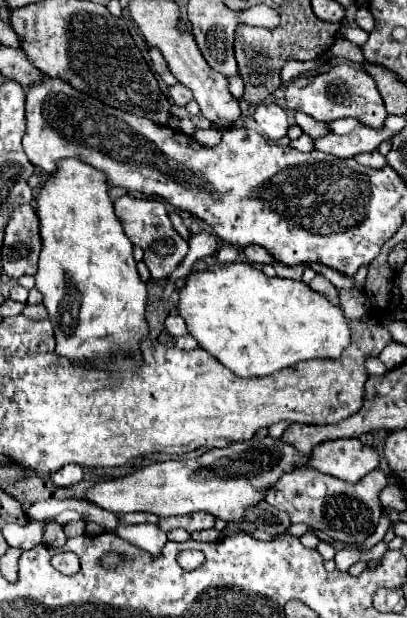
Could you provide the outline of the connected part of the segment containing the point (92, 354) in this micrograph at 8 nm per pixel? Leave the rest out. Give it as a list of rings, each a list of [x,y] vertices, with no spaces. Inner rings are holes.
[[[66,158],[48,176],[36,196],[36,216],[42,238],[36,288],[44,296],[44,306],[54,326],[56,354],[78,362],[106,362],[118,352],[128,352],[136,356],[136,362],[142,362],[138,344],[148,336],[148,324],[144,320],[146,286],[140,282],[132,256],[132,242],[124,234],[124,226],[114,212],[108,188],[108,178],[100,170],[76,158]]]

